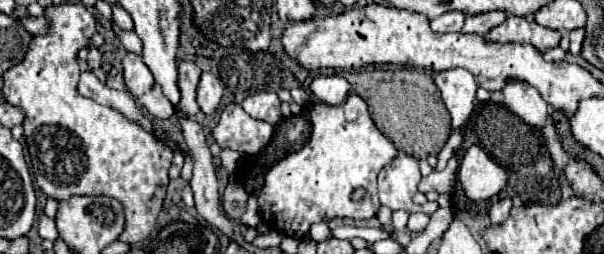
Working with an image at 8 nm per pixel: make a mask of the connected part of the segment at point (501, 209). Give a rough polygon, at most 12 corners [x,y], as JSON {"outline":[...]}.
{"outline":[[499,199],[489,209],[491,223],[503,223],[509,217],[513,199]]}

